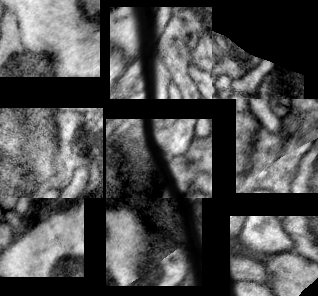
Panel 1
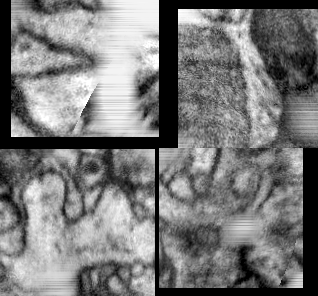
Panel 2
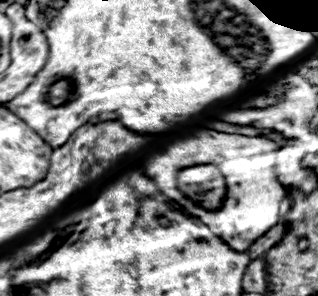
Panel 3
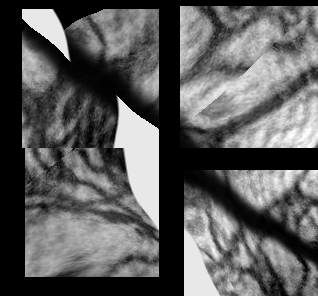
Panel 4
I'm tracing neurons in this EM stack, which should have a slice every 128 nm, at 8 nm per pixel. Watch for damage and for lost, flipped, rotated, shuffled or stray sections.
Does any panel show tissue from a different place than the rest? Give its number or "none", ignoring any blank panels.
3

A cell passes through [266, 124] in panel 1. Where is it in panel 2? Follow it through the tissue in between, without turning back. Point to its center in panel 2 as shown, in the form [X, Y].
[182, 186]

